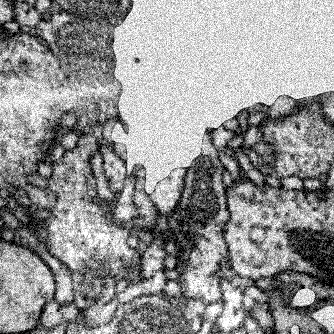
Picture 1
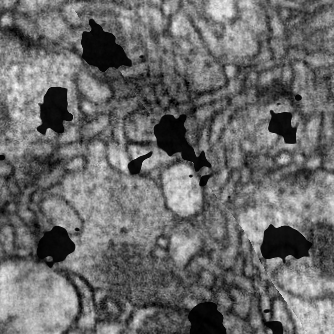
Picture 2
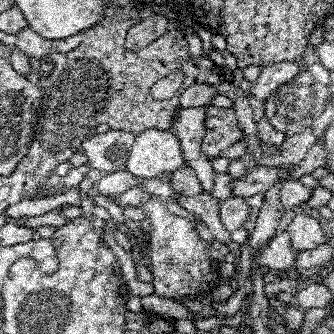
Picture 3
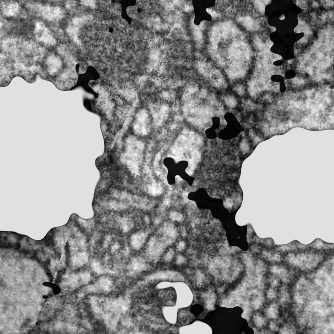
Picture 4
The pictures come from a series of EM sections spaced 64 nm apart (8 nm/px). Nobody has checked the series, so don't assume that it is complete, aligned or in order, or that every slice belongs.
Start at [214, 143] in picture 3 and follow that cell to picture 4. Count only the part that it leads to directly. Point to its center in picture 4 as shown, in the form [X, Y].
[161, 112]

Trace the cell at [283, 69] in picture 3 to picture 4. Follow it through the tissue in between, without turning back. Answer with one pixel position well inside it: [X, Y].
[104, 102]

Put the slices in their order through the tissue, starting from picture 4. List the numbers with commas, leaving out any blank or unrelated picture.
4, 1, 2, 3

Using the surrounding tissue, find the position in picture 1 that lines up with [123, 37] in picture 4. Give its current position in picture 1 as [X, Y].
[93, 36]

